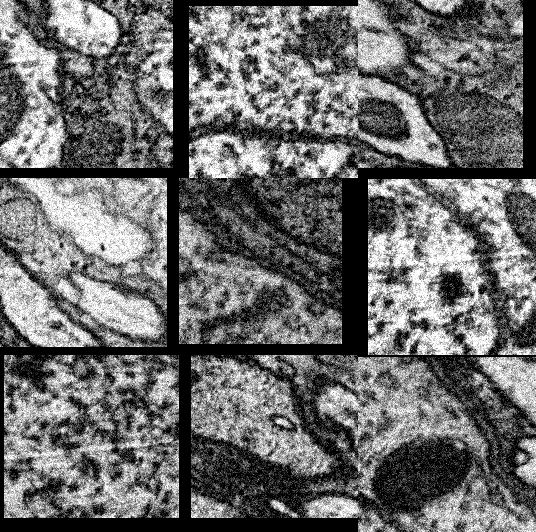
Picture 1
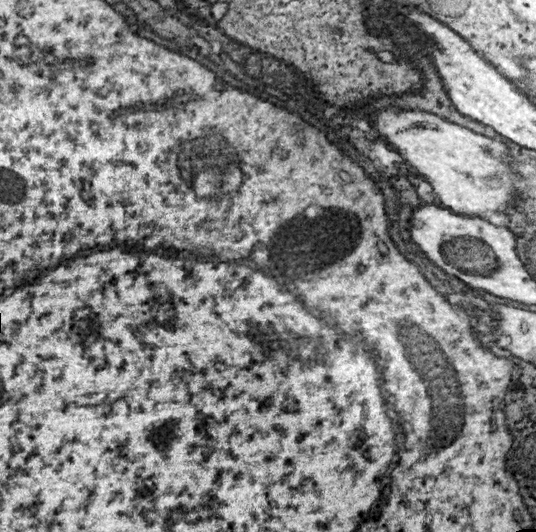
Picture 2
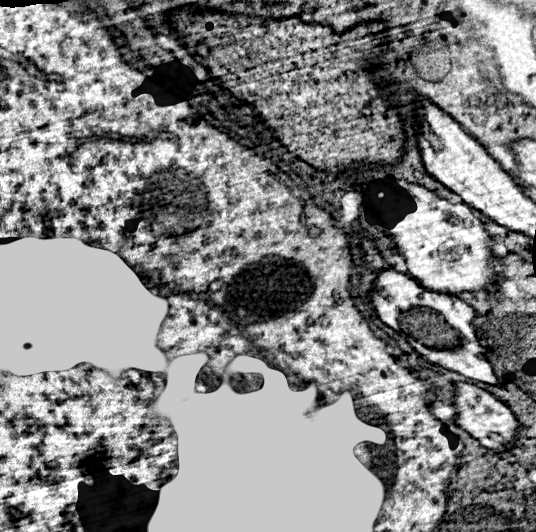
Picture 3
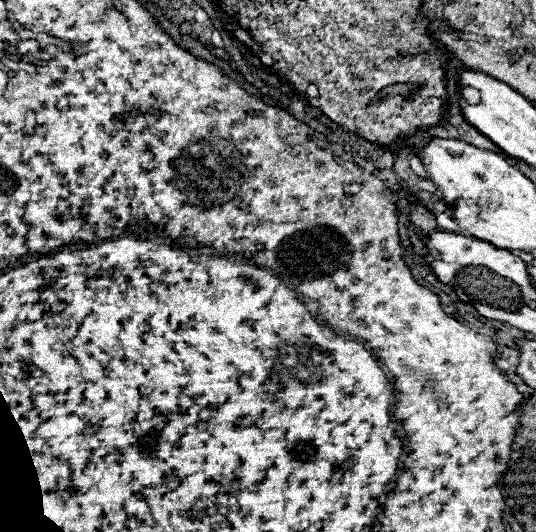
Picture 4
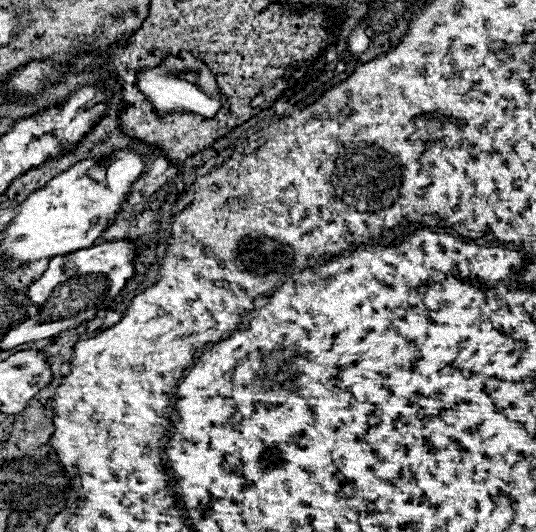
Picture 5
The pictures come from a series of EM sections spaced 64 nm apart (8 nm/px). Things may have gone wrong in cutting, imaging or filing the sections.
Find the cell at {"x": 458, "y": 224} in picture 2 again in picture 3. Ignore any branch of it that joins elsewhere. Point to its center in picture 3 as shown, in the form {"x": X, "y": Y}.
{"x": 439, "y": 326}

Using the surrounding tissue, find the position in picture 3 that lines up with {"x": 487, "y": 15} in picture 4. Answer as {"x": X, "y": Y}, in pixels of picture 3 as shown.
{"x": 461, "y": 64}

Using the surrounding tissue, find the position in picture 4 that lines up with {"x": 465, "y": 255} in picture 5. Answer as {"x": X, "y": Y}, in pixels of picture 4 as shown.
{"x": 110, "y": 251}

